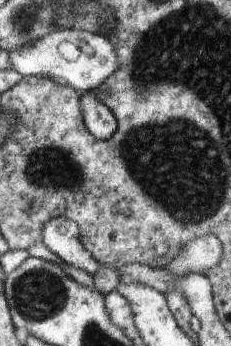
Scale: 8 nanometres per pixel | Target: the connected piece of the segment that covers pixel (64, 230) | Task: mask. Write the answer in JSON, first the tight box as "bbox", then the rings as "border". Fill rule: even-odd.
{"bbox":[42,217,100,277],"border":[[[66,217],[51,219],[42,229],[42,244],[53,251],[74,271],[80,271],[94,277],[100,263],[86,251],[80,239],[80,229]]]}

